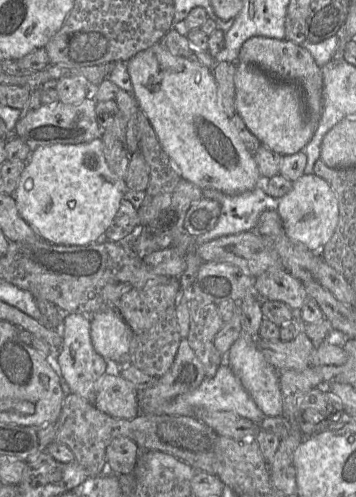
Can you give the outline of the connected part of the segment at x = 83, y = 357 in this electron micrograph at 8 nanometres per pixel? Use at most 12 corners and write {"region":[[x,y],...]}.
{"region":[[64,314],[57,363],[71,393],[93,404],[107,360],[90,317]]}

